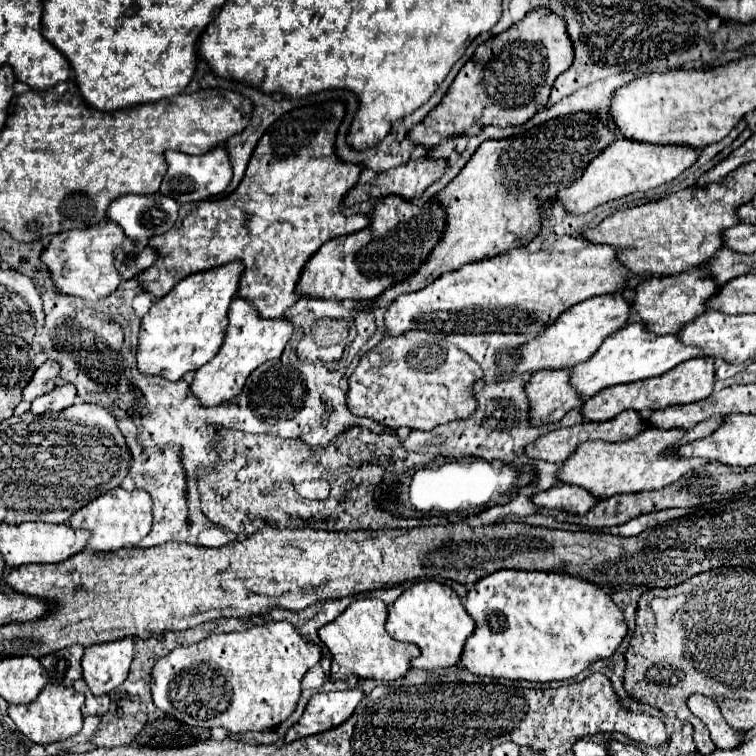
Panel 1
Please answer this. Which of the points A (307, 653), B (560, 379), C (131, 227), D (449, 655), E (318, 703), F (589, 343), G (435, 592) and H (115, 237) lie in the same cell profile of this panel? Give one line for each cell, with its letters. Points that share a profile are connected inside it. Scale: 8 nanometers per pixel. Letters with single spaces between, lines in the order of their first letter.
A
B
C
D G
E
F
H

